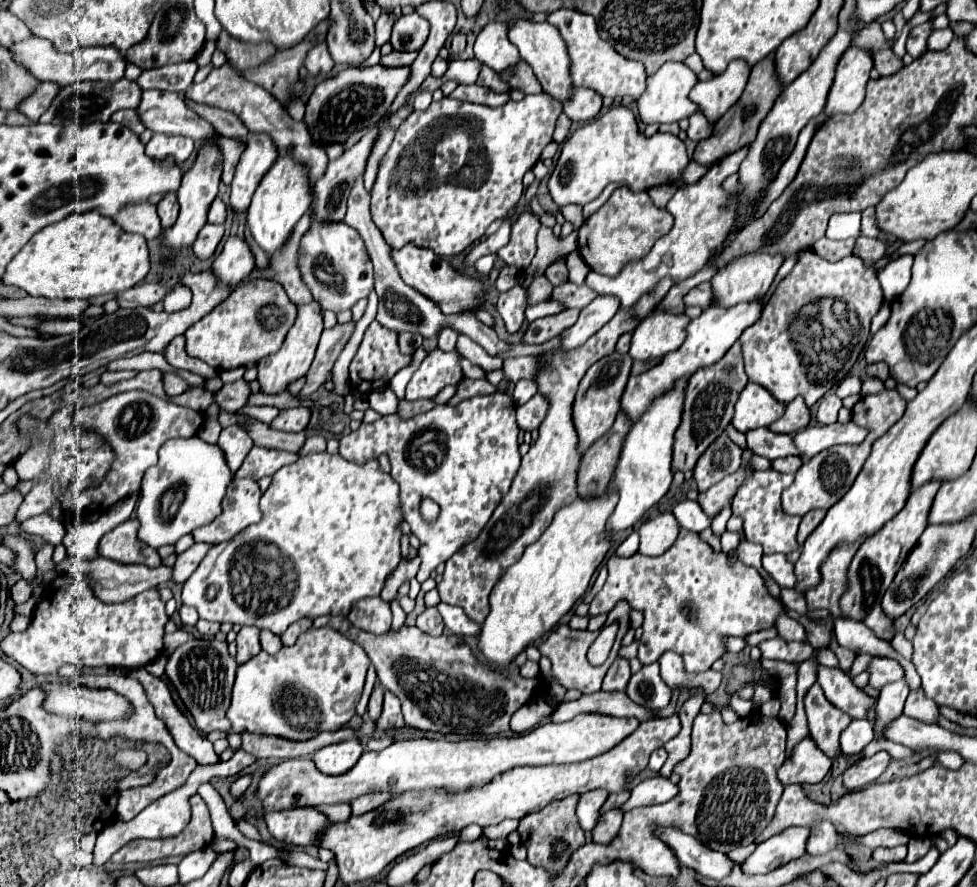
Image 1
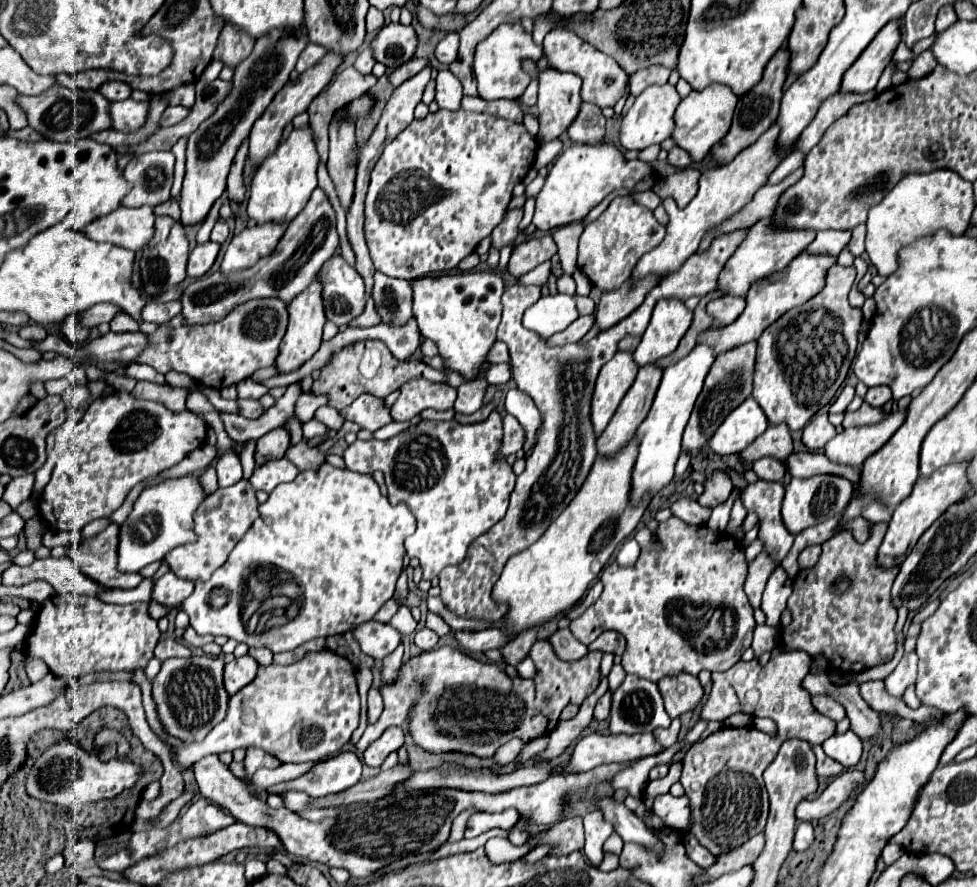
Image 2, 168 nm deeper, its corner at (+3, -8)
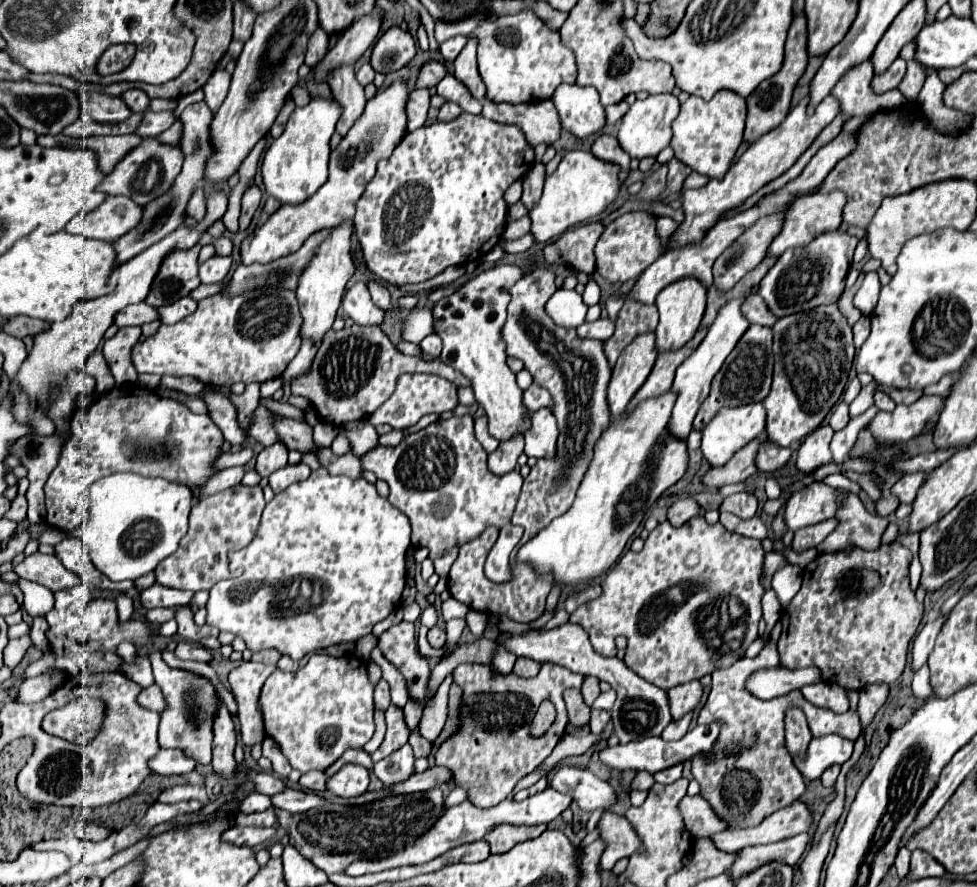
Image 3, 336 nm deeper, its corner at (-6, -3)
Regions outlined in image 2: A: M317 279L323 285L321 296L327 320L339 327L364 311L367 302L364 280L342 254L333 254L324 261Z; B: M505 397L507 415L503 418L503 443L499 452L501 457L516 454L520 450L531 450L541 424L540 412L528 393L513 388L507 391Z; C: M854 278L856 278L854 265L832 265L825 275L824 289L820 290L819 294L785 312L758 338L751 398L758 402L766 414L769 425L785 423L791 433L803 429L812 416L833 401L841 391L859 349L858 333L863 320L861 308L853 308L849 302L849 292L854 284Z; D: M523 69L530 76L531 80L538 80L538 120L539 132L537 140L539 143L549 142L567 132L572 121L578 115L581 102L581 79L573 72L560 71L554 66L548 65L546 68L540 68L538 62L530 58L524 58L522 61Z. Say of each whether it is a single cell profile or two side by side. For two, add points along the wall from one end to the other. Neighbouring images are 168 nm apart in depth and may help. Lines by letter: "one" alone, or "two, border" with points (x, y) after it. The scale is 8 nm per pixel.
A: one
B: two, border (507, 414), (509, 413), (514, 416), (524, 430), (523, 449)
C: one
D: one

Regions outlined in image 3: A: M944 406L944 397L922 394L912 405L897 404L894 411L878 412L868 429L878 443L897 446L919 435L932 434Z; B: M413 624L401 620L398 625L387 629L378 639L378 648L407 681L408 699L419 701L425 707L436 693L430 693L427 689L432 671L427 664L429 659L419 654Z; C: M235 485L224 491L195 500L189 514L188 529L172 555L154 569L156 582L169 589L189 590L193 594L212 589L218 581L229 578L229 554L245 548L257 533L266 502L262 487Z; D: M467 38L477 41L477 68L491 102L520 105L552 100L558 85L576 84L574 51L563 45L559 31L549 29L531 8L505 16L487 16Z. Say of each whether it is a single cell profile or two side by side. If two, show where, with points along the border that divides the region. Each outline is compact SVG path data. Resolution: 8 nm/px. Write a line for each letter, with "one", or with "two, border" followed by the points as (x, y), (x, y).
A: one
B: one
C: one
D: one

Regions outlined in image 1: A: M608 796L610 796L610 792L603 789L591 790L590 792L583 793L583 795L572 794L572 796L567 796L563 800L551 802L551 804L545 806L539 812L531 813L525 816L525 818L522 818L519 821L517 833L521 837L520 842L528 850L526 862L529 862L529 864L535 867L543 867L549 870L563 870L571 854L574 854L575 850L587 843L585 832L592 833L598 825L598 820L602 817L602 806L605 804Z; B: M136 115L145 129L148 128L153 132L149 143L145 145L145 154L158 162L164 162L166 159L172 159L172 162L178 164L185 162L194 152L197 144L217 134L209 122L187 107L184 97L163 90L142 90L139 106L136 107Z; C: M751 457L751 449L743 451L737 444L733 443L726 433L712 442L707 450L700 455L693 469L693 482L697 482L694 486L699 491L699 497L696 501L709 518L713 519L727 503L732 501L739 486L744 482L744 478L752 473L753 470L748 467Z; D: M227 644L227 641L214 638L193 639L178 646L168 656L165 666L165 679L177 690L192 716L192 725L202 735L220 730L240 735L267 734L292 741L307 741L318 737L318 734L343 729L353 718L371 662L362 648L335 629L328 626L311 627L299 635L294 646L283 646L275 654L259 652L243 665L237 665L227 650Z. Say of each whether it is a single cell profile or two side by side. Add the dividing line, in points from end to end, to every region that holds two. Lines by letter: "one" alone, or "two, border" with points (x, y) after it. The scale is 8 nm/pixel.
A: two, border (580, 795), (575, 806), (575, 814), (578, 824), (584, 832)
B: two, border (153, 133), (164, 132), (185, 135), (190, 137), (196, 144)
C: two, border (743, 451), (741, 465), (733, 473), (723, 477), (706, 490), (699, 492)
D: two, border (238, 665), (225, 715), (228, 723), (227, 731)

